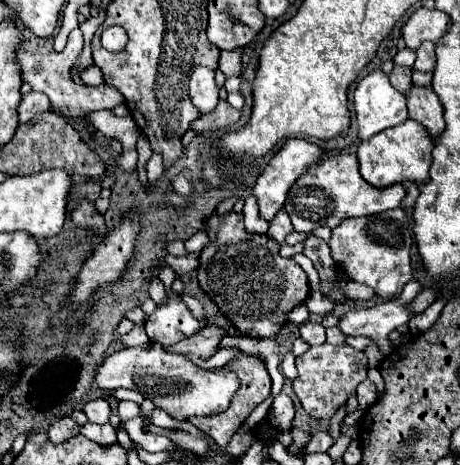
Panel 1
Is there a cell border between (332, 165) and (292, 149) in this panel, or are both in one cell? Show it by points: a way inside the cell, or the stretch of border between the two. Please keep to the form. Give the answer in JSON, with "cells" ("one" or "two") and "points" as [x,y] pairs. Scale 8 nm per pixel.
{"cells":"two","points":[[283,210],[287,194],[295,180],[307,171],[308,165],[318,162],[324,155]]}

